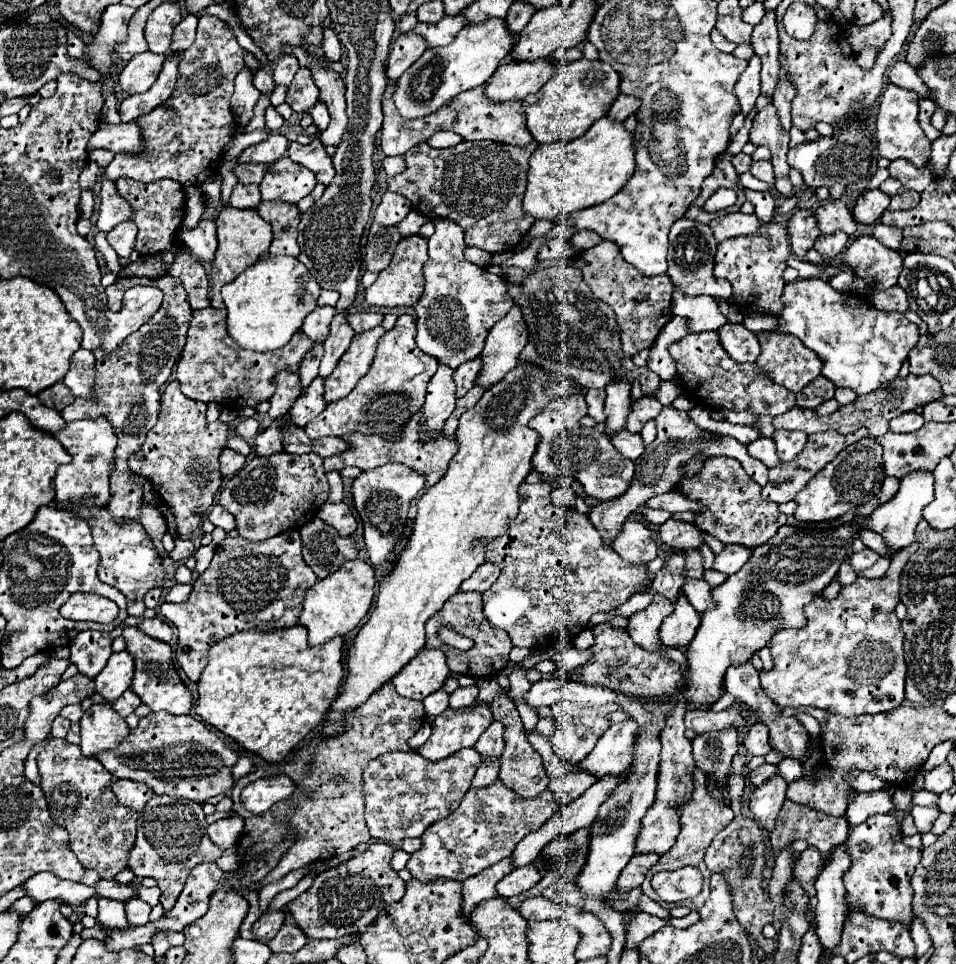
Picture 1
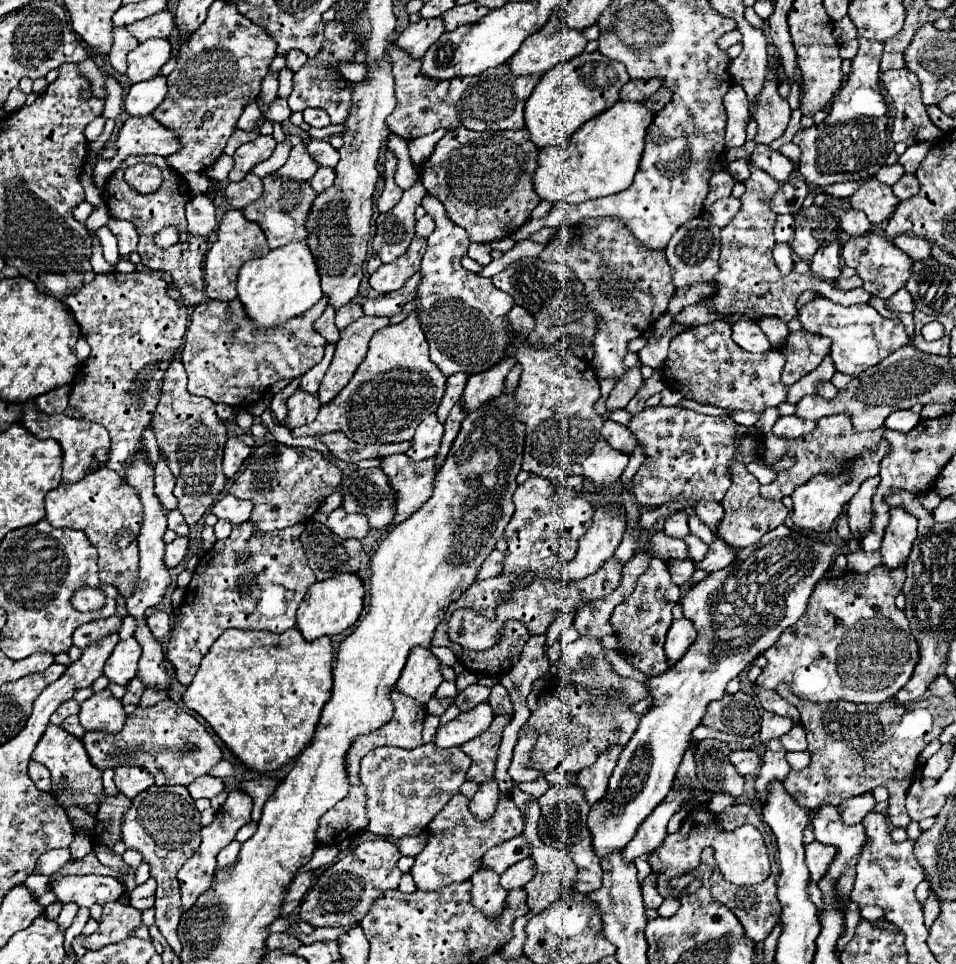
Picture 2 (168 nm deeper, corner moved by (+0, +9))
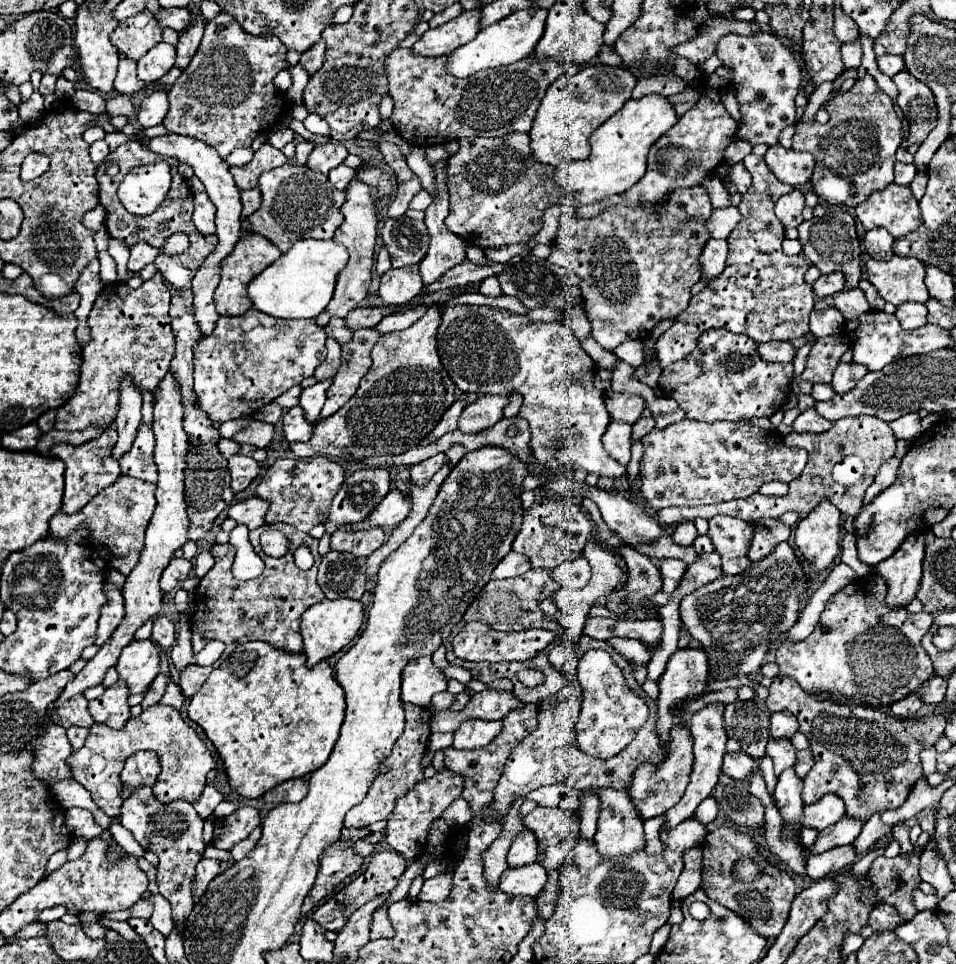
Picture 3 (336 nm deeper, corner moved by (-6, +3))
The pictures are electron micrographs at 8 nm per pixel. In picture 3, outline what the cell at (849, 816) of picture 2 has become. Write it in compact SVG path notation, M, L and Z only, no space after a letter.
M844 815L838 823L826 827L826 831L820 831L816 843L804 851L804 855L808 857L810 853L822 853L828 851L832 847L840 847L840 845L850 845L862 831L864 821L860 819L850 819L848 815Z

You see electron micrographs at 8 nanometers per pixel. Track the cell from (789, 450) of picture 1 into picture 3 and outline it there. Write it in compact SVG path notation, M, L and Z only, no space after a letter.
M808 409L796 417L792 431L794 433L824 433L828 431L828 427L832 427L830 421L822 419L814 409Z

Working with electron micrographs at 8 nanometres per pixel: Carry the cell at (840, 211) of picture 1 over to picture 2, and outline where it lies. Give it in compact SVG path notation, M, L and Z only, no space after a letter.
M846 209L846 211L840 211L840 227L842 227L842 231L846 231L852 237L862 237L872 229L872 223L868 221L868 217L864 213Z

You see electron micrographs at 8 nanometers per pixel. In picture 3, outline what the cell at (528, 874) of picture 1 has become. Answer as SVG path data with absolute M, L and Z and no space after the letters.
M530 863L526 867L506 869L500 879L500 891L508 895L530 895L536 897L546 883L546 869L540 863Z

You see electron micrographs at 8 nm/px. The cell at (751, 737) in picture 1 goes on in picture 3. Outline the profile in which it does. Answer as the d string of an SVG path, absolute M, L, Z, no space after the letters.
M780 711L780 713L772 713L770 717L770 735L774 739L780 737L792 737L798 731L798 719L794 719L794 715L790 715L788 711Z

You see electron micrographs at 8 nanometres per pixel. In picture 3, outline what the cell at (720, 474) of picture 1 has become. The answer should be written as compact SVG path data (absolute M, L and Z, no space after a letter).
M758 519L756 523L750 523L754 535L750 543L750 559L758 561L766 557L776 543L786 541L790 537L790 527L784 525L780 519Z

